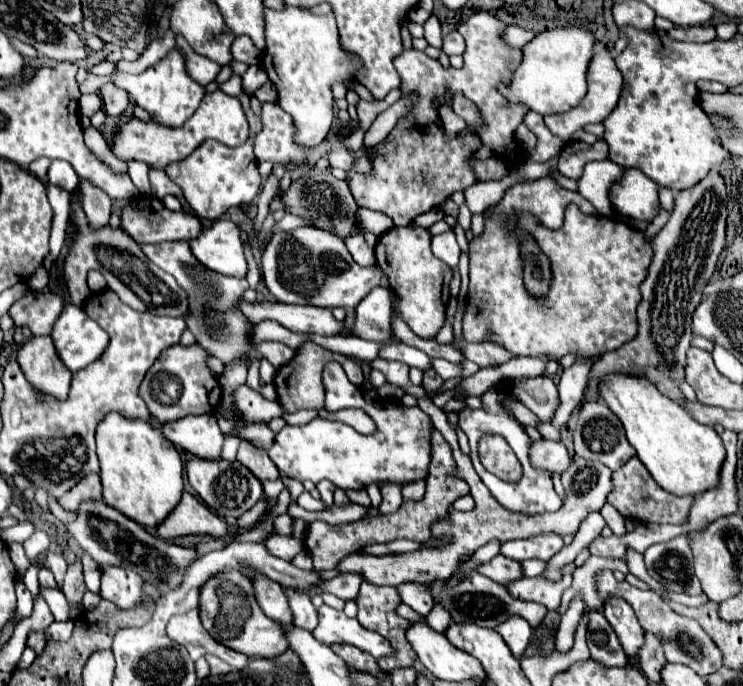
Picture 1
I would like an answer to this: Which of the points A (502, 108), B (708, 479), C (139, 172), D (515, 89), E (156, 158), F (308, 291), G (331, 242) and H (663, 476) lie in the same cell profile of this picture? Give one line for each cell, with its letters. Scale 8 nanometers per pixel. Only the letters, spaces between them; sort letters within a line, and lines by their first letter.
A
B H
C
D
E
F G

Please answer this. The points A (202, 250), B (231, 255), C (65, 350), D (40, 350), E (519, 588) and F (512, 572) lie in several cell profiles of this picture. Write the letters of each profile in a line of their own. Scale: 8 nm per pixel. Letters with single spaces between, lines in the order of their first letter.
A B
C
D
E
F

